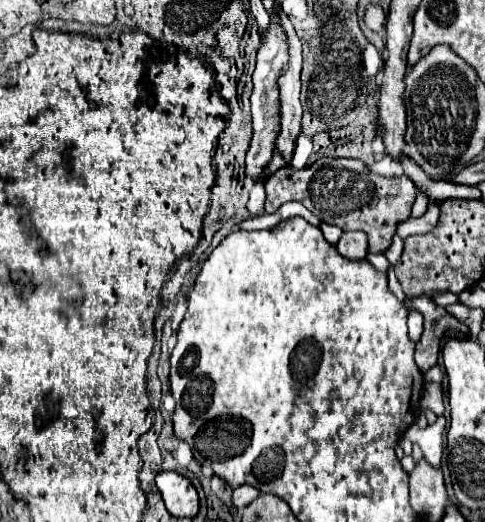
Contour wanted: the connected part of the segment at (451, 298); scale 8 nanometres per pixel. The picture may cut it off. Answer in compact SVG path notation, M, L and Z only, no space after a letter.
M436 292L432 294L432 300L436 302L436 306L448 306L448 304L460 304L460 298L452 292Z

